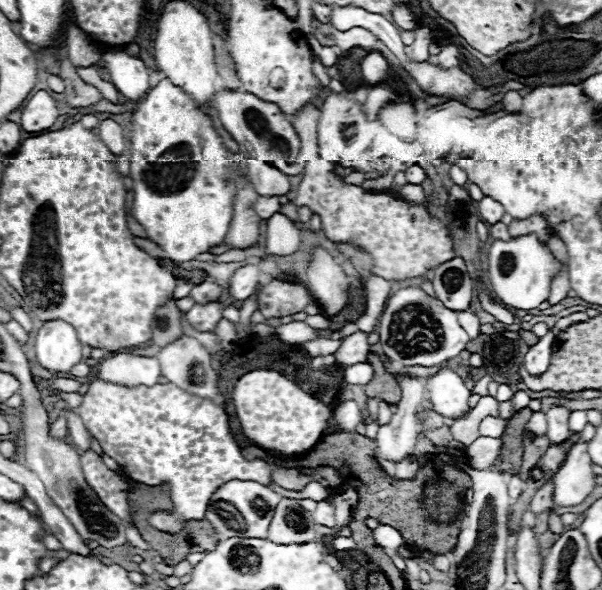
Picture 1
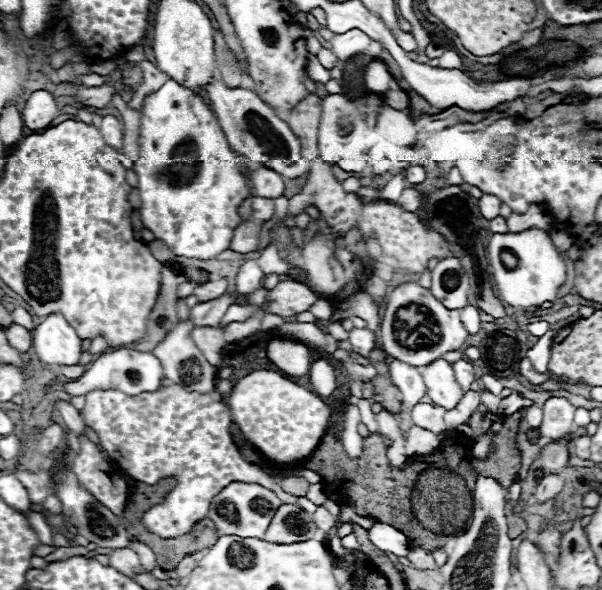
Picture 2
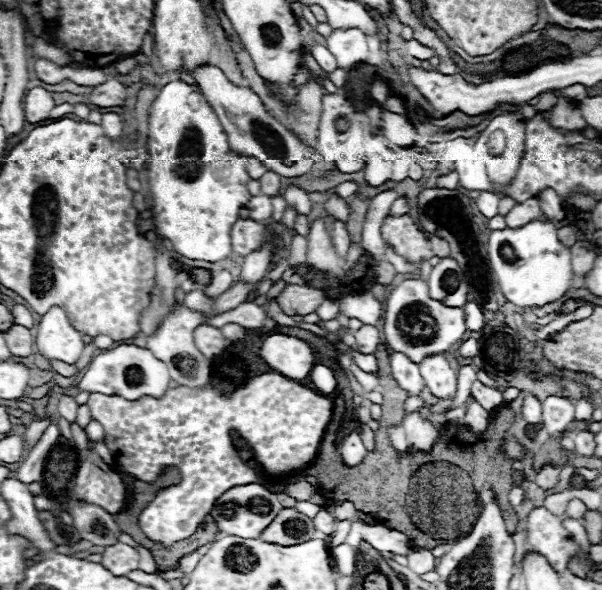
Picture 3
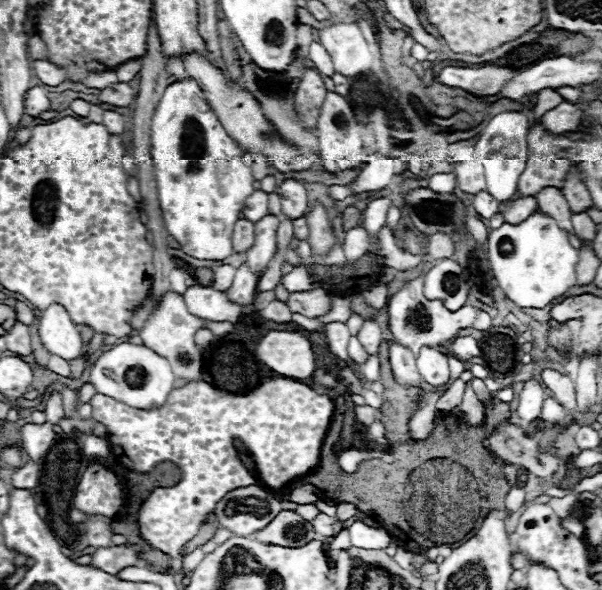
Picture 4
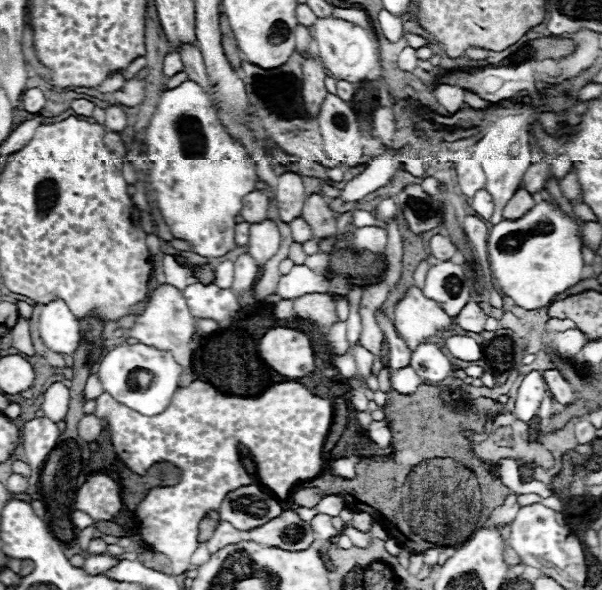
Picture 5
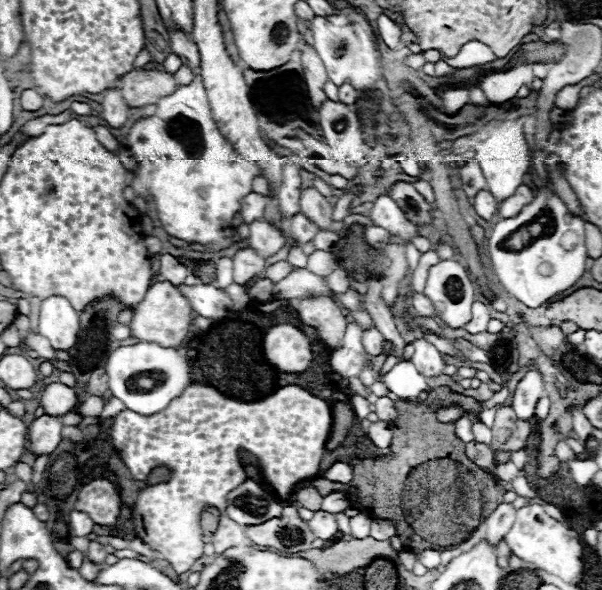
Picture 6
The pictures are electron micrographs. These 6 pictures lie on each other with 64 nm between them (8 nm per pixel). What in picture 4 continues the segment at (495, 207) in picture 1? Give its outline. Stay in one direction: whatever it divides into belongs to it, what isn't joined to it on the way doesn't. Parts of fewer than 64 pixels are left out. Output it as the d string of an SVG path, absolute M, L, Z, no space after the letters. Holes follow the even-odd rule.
M478 192L476 196L474 196L474 208L476 208L476 212L482 216L482 218L492 218L496 212L498 212L498 202L488 194L488 192Z

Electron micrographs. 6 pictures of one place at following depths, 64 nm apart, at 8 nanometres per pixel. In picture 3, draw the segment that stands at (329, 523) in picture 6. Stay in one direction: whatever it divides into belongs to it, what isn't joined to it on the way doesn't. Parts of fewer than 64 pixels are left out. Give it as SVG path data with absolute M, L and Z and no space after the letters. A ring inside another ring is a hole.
M320 510L314 518L314 528L324 532L326 536L332 536L334 530L336 530L336 518L332 514L328 514L326 510Z

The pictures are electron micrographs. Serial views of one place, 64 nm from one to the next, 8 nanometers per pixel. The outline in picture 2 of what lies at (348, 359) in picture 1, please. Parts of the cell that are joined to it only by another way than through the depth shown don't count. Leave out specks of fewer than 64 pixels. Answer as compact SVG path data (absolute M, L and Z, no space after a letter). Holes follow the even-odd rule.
M360 328L360 330L350 332L350 344L362 356L368 356L376 348L376 340L378 338L370 328Z

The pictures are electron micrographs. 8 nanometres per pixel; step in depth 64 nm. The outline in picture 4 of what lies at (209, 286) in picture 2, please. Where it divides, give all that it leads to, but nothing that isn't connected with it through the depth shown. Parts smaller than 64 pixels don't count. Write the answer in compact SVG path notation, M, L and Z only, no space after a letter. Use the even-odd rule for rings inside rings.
M230 264L214 268L214 282L212 282L212 286L216 290L228 290L232 286L232 280L234 280L234 268Z

